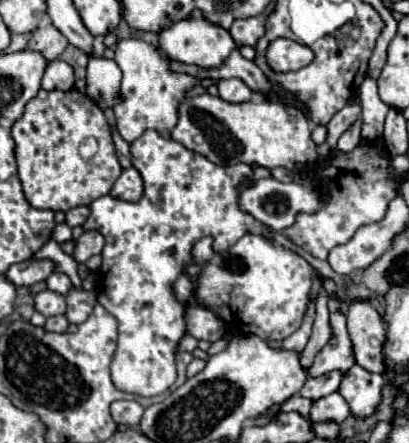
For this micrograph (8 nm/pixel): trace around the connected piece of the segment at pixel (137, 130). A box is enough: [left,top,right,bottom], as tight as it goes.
[113,39,201,143]

